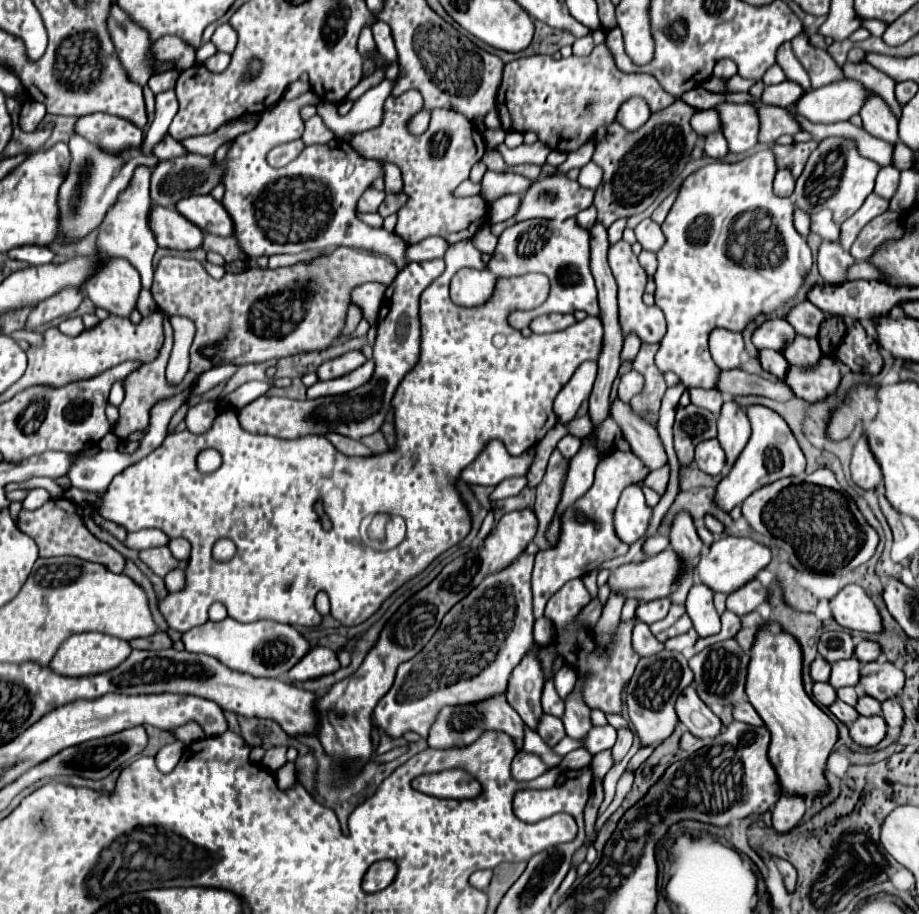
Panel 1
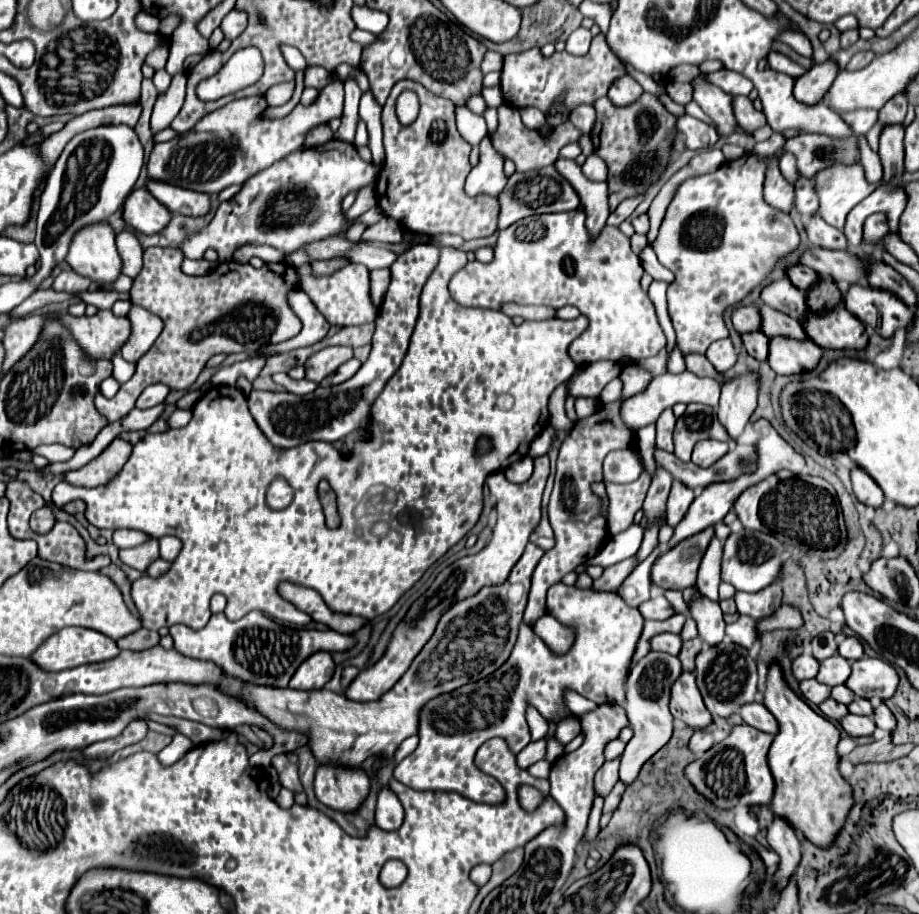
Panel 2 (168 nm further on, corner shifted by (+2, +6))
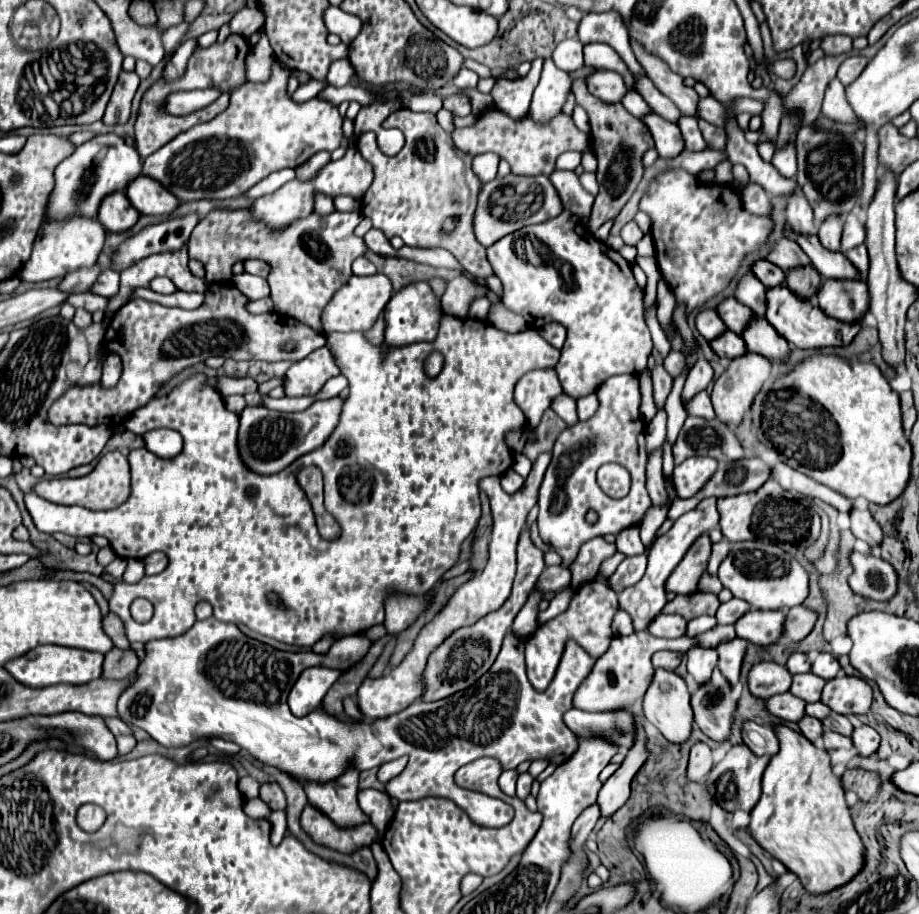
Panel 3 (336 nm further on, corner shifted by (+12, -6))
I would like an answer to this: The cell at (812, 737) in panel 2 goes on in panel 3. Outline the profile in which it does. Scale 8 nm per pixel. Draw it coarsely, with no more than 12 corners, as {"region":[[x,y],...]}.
{"region":[[784,724],[748,828],[808,892],[862,868],[828,752]]}

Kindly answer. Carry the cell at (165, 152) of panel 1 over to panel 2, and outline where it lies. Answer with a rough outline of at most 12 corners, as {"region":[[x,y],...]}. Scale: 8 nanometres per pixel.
{"region":[[186,72],[172,76],[158,96],[150,122],[154,134],[168,128],[184,102]]}

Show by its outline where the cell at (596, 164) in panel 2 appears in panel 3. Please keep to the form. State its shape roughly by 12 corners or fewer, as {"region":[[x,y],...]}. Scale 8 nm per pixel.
{"region":[[582,172],[580,182],[590,194],[598,194],[594,172]]}

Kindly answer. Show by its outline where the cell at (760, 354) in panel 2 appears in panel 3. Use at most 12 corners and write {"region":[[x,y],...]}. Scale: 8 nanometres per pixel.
{"region":[[730,330],[710,344],[720,358],[746,354],[742,336]]}

